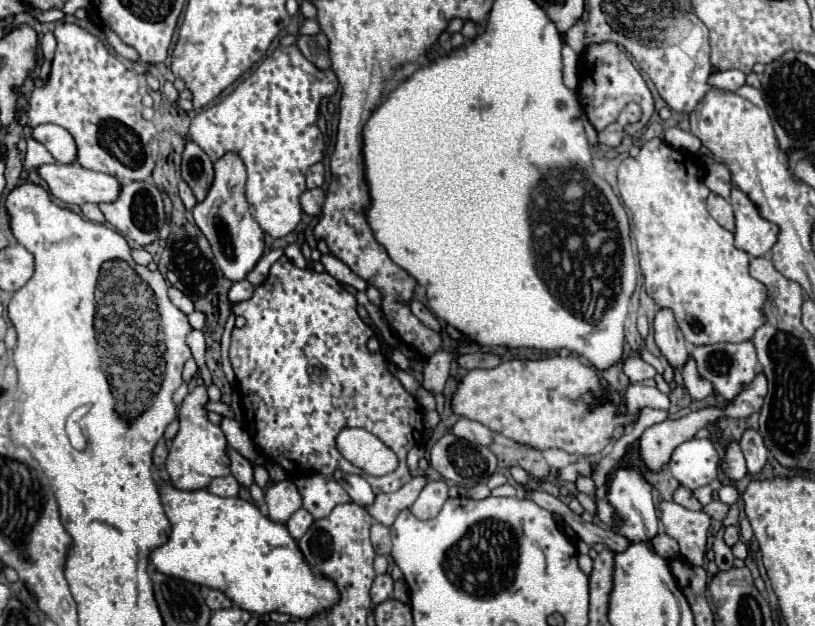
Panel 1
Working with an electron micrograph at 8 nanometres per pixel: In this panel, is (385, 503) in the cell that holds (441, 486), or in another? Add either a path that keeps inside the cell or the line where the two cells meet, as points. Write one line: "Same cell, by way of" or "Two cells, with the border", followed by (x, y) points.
Two cells, with the border (410, 509), (427, 482)

